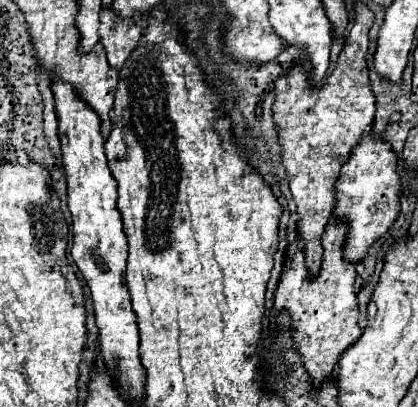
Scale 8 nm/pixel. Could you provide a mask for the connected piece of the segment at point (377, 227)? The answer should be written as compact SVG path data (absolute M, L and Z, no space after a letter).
M364 135L352 149L350 159L342 165L336 181L336 209L334 215L348 221L348 237L344 245L344 257L358 263L366 257L370 245L382 237L400 213L402 183L398 175L398 157L392 145L372 135Z

